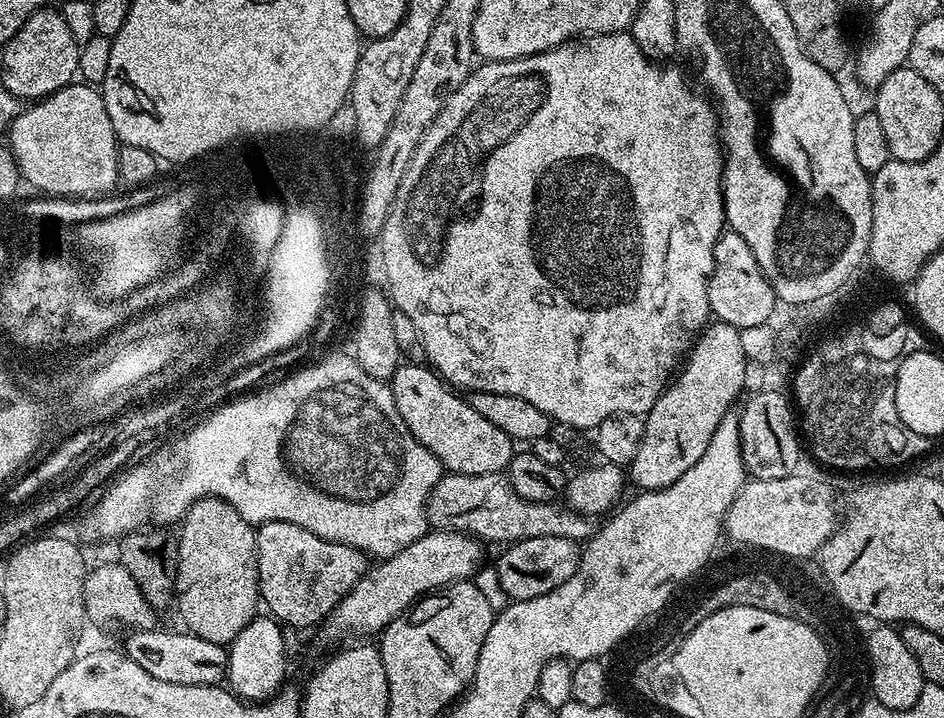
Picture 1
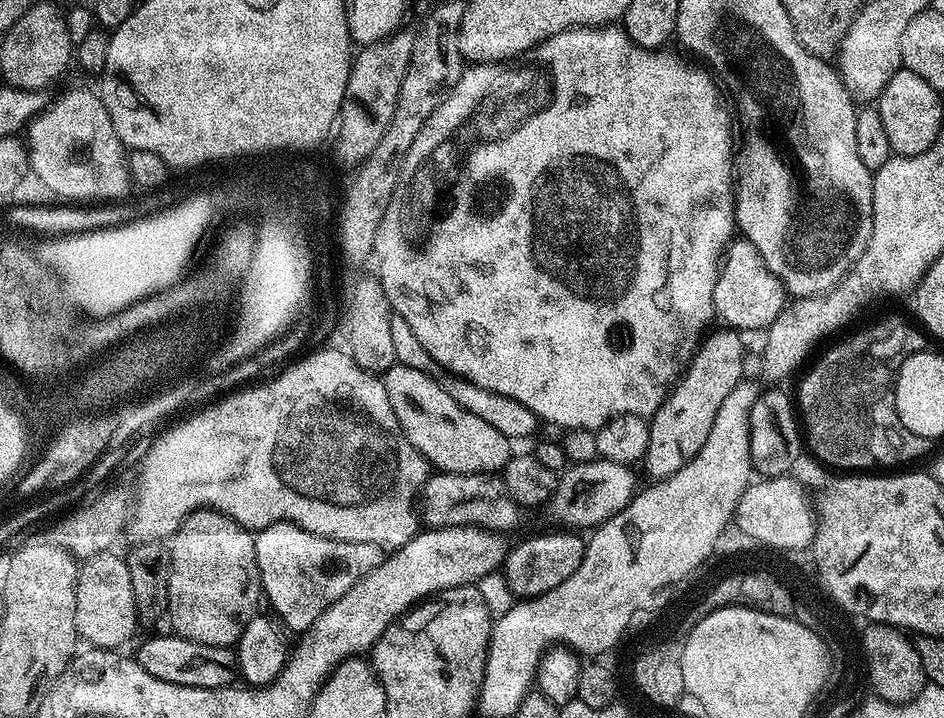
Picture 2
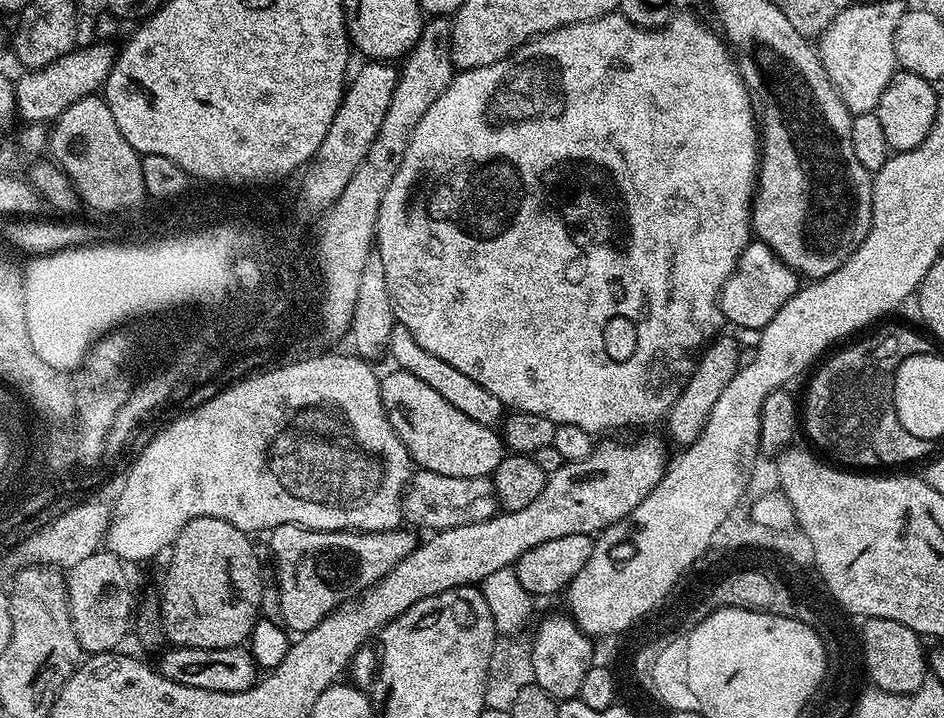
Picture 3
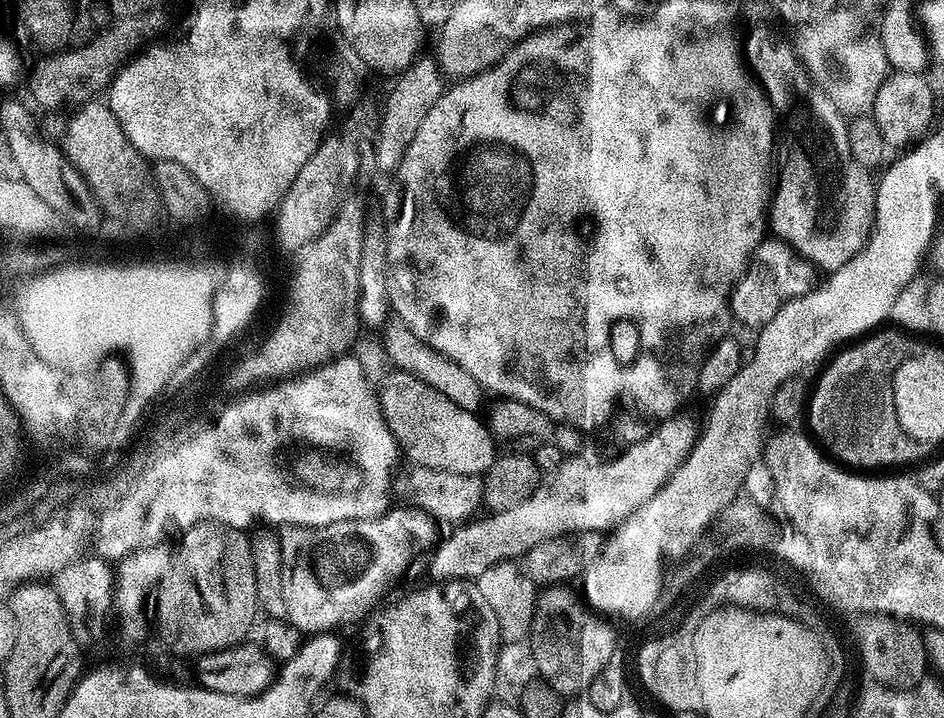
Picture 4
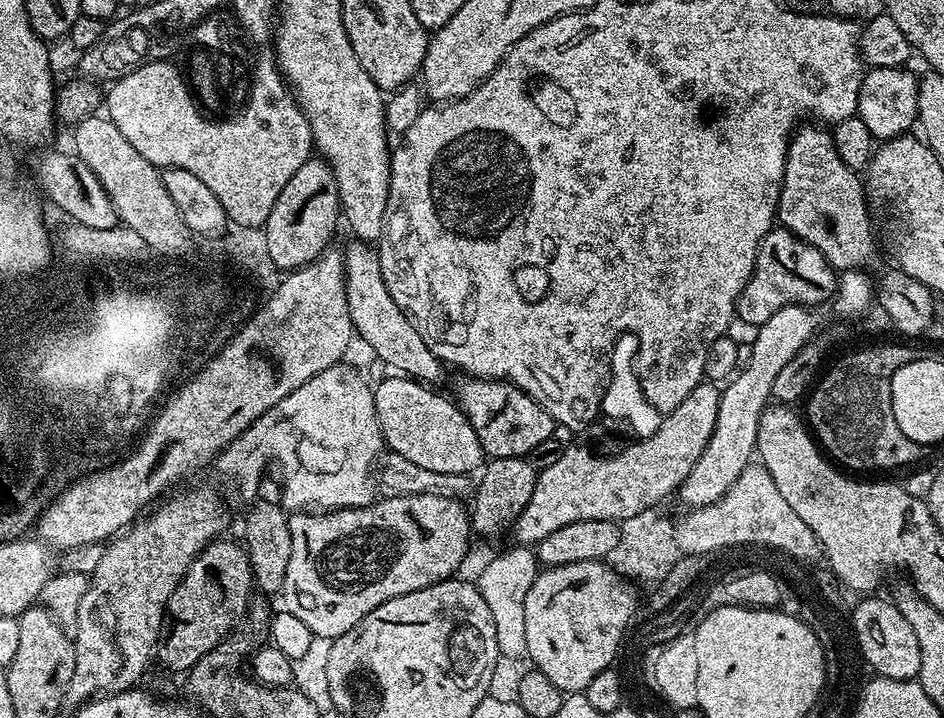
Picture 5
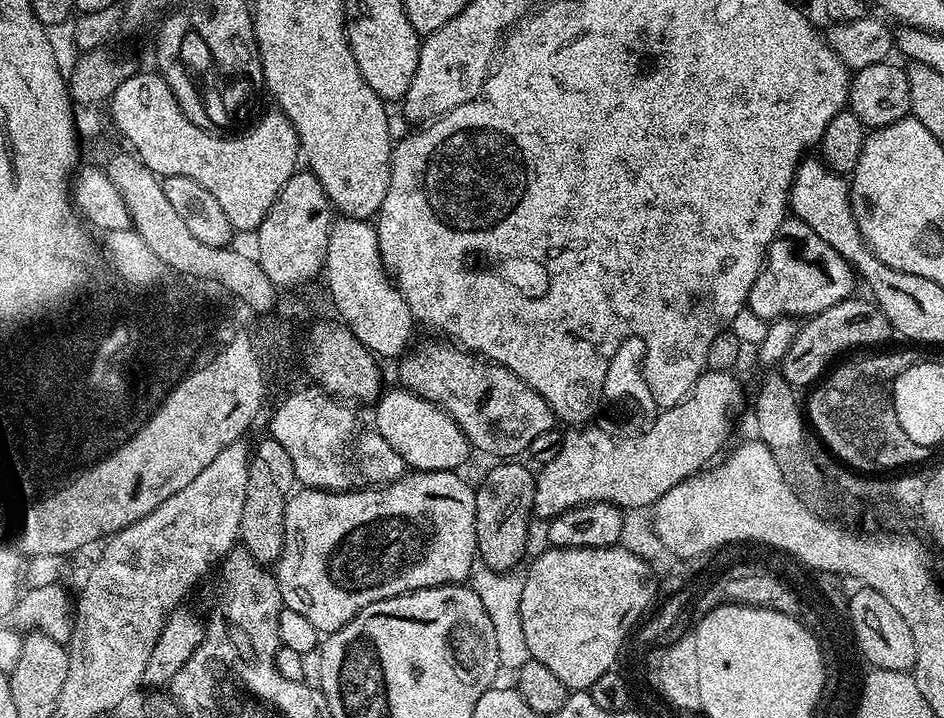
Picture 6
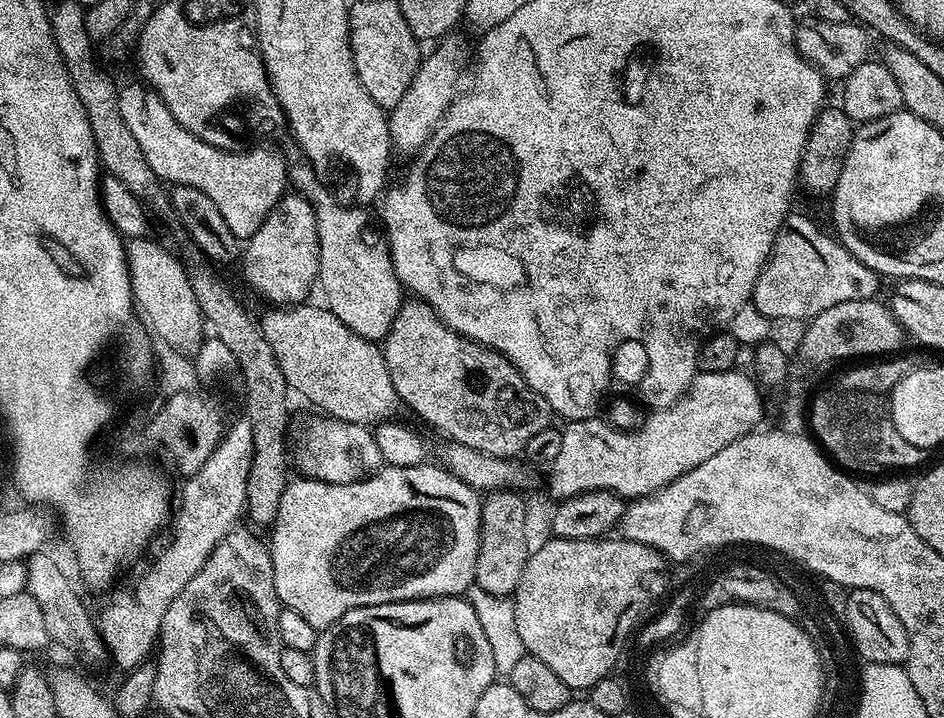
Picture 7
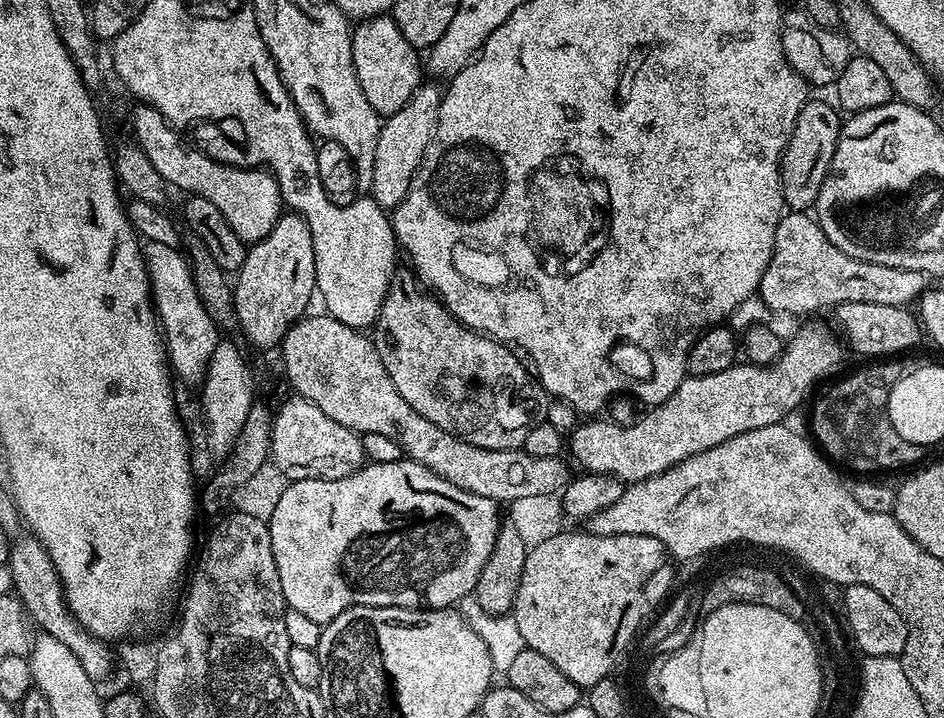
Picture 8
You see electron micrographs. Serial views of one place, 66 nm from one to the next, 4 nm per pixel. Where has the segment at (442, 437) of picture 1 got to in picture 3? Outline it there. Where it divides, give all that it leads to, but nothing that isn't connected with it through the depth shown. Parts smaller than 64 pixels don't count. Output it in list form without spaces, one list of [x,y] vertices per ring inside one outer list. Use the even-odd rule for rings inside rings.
[[[391,371],[383,374],[379,381],[382,406],[390,426],[412,457],[413,465],[450,478],[491,477],[506,455],[501,433],[495,427],[474,422],[474,418],[466,418],[466,414],[450,406],[438,390],[426,386],[422,378],[414,378],[409,372]]]

